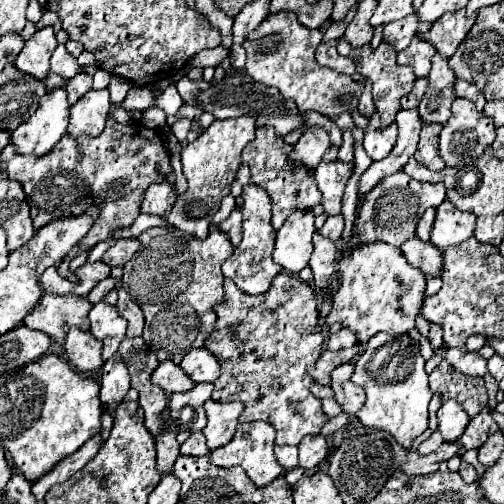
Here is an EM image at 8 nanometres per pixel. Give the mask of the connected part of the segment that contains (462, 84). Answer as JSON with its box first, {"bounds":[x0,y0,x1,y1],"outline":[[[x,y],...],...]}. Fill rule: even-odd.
{"bounds":[456,80,486,108],"outline":[[[458,80],[456,82],[456,96],[458,98],[468,98],[468,100],[472,100],[474,104],[476,104],[476,108],[484,108],[484,104],[486,104],[486,98],[484,98],[484,94],[474,86],[474,84],[470,84],[470,82],[466,82],[466,80]]]}

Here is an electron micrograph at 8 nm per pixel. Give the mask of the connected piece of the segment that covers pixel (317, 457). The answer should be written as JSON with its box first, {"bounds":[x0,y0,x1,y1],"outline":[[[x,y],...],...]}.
{"bounds":[300,434,328,468],"outline":[[[316,434],[316,436],[306,436],[302,442],[300,442],[300,466],[302,468],[314,468],[318,466],[326,452],[328,452],[328,444],[326,444],[326,438],[322,434]]]}

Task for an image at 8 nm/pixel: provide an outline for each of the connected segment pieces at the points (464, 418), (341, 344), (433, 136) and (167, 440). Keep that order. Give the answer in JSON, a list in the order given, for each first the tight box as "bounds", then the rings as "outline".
[{"bounds":[438,400,470,442],"outline":[[[446,400],[438,410],[438,430],[446,442],[458,440],[464,434],[468,422],[470,418],[466,410],[456,400]]]},{"bounds":[328,328,358,350],"outline":[[[342,328],[340,332],[336,334],[330,334],[330,340],[328,340],[328,350],[342,350],[342,348],[350,348],[358,342],[358,336],[354,330],[348,330],[348,328]]]},{"bounds":[414,124,444,170],"outline":[[[422,124],[418,150],[414,154],[414,158],[430,170],[442,170],[444,168],[444,160],[440,158],[440,152],[438,152],[440,130],[442,130],[442,124]]]},{"bounds":[156,430,180,474],"outline":[[[166,430],[166,432],[160,432],[160,436],[156,438],[156,452],[158,452],[158,472],[164,474],[164,472],[170,472],[172,470],[172,464],[176,462],[176,458],[180,456],[180,444],[176,442],[176,434]]]}]

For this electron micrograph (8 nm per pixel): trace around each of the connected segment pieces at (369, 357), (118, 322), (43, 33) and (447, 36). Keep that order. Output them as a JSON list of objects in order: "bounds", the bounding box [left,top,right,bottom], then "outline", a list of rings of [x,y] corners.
[{"bounds":[352,334,432,450],"outline":[[[408,334],[374,336],[366,342],[366,352],[356,360],[352,382],[366,390],[366,402],[356,412],[356,418],[368,428],[392,434],[404,450],[410,450],[412,442],[428,428],[428,402],[432,398],[420,344]]]},{"bounds":[90,302,126,360],"outline":[[[98,302],[90,310],[90,332],[104,344],[102,358],[108,360],[126,336],[126,320],[108,302]]]},{"bounds":[14,26,58,80],"outline":[[[52,26],[38,30],[36,36],[24,44],[24,48],[18,54],[14,64],[20,72],[26,72],[26,74],[42,80],[50,72],[50,56],[56,50],[56,46],[58,46],[58,42],[56,42]]]},{"bounds":[422,10,474,58],"outline":[[[464,10],[450,12],[444,14],[440,20],[436,20],[422,38],[434,44],[442,56],[450,58],[456,52],[458,44],[464,40],[464,36],[470,32],[472,24],[474,24],[474,16],[468,18]]]}]

